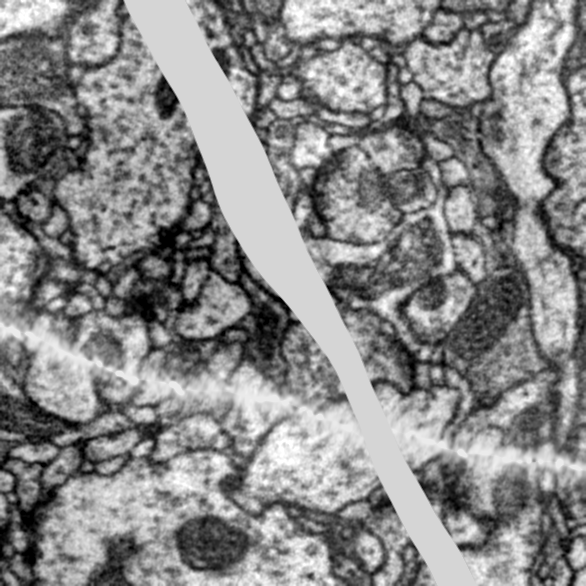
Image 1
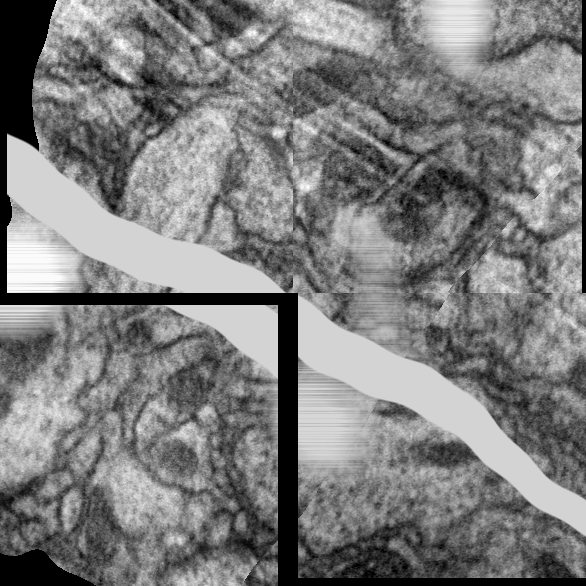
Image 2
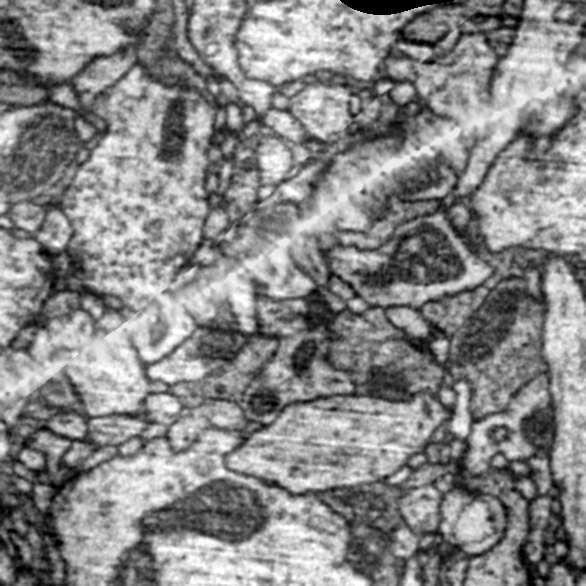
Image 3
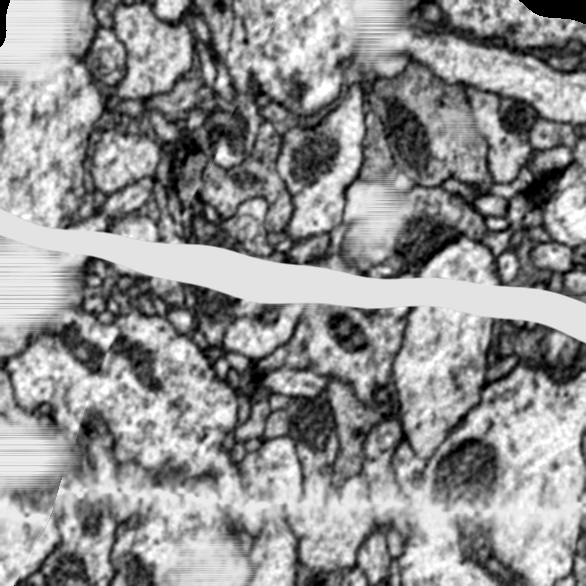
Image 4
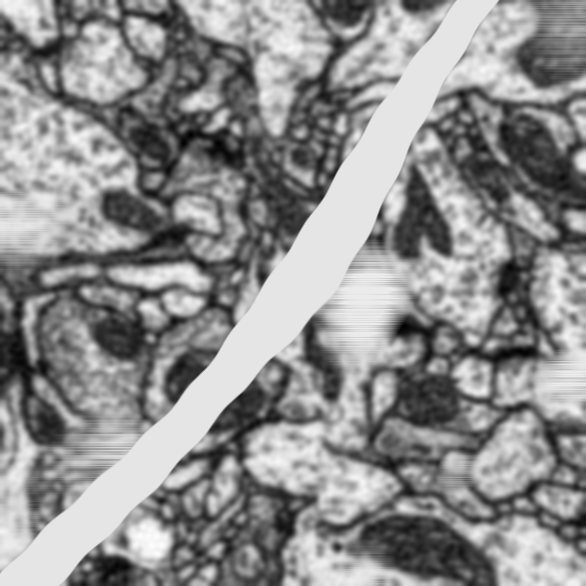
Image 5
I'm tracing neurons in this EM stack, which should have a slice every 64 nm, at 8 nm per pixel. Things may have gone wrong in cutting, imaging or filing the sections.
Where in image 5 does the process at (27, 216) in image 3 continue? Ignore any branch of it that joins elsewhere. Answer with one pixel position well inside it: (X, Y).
(577, 222)

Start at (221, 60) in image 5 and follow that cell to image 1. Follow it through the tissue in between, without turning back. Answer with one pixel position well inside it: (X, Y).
(347, 81)

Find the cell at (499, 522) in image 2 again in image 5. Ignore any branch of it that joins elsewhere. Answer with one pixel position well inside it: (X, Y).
(488, 118)

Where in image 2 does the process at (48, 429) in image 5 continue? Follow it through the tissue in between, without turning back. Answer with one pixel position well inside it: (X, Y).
(227, 18)

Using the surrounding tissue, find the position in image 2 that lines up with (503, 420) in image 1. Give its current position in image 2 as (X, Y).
(231, 45)

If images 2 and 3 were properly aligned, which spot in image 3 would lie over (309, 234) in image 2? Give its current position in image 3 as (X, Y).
(346, 282)

